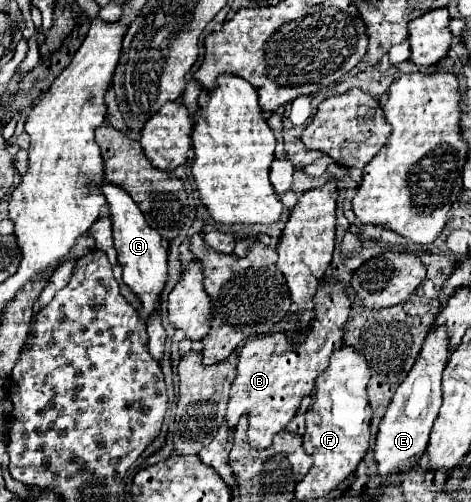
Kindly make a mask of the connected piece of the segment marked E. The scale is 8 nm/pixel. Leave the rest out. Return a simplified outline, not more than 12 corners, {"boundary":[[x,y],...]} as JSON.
{"boundary":[[447,331],[427,335],[381,419],[381,479],[417,465],[441,407]]}

